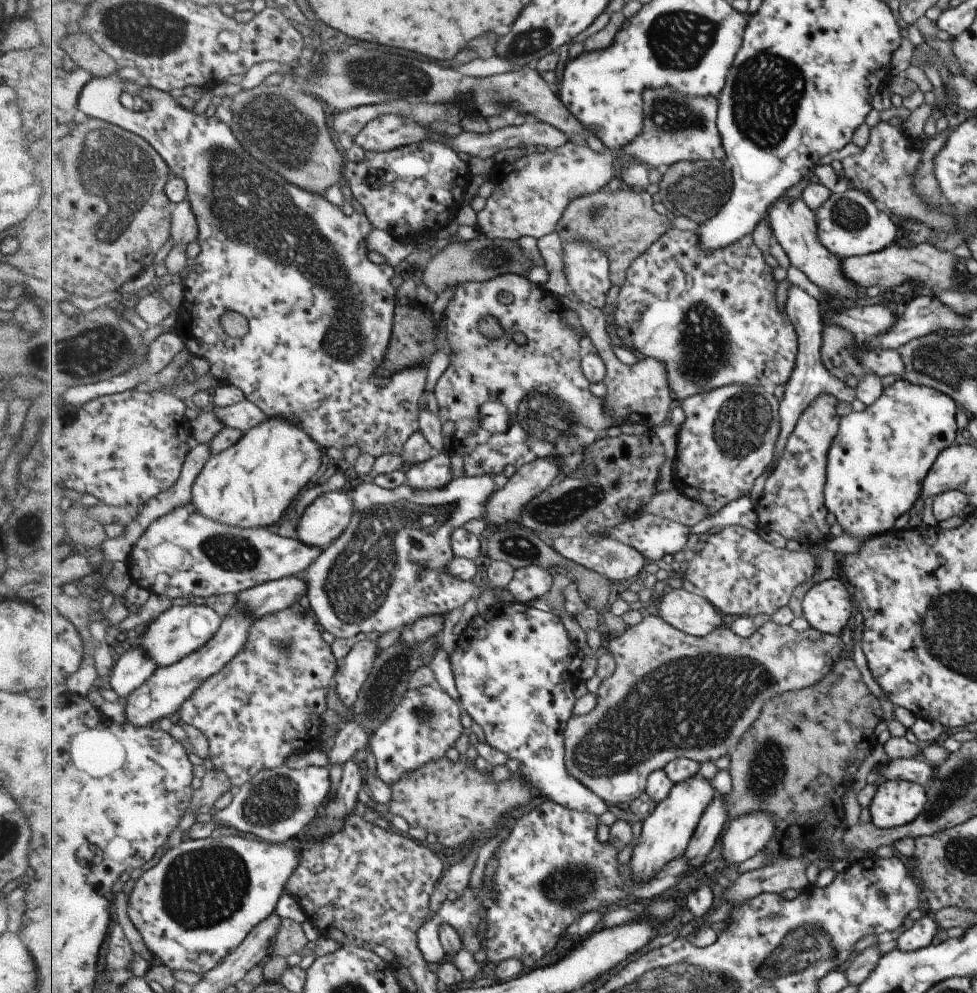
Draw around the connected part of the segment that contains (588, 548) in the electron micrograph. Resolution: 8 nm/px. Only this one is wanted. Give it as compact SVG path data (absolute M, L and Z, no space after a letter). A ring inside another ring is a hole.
M556 537L550 539L554 549L561 553L567 560L576 562L589 570L598 572L612 581L629 580L635 578L643 568L648 568L645 564L645 556L628 544L611 538L593 540L581 537Z

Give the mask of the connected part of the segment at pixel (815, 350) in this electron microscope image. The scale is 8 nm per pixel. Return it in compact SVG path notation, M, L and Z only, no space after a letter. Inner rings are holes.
M792 284L791 288L789 288L789 300L785 309L792 318L793 324L796 325L797 334L800 336L800 354L797 359L796 371L793 372L792 379L785 385L784 397L780 402L781 434L780 439L777 440L776 456L773 458L773 464L769 466L770 473L777 468L781 459L783 459L782 455L786 449L787 439L791 438L799 419L803 416L807 408L809 408L809 402L813 402L817 396L821 396L825 392L829 392L829 396L835 396L841 402L851 402L856 398L854 388L845 385L842 380L829 374L829 371L825 370L825 366L821 364L819 346L821 346L823 323L817 301L809 295L807 290L803 290L801 286Z

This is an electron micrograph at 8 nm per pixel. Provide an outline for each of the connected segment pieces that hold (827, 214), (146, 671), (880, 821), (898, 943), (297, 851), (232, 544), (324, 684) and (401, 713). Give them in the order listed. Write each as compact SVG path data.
M846 189L844 192L832 193L829 198L819 206L819 210L815 213L818 230L820 234L820 242L835 256L839 256L842 260L847 257L863 256L879 252L887 246L895 244L895 225L889 219L886 210L877 207L874 200L867 196L864 192L855 189Z
M137 642L131 650L115 658L110 674L110 686L125 700L141 688L159 667Z
M885 780L875 788L869 803L870 821L875 828L895 828L913 822L923 804L925 787L906 780Z
M924 913L913 921L909 929L900 930L895 936L895 946L903 951L916 951L931 945L931 940L937 932L937 923L932 915Z
M357 755L351 760L348 760L344 764L344 771L342 772L342 778L340 781L340 786L335 793L328 800L326 805L321 808L321 811L315 818L313 818L313 823L309 824L308 828L305 828L304 832L301 832L300 836L295 836L291 840L281 844L271 844L262 840L252 840L252 838L245 838L245 836L237 836L237 834L229 836L219 836L216 838L207 837L206 839L189 839L182 841L180 845L170 848L167 852L158 860L158 863L145 871L140 878L136 881L135 887L128 896L128 907L127 913L129 915L130 921L139 934L142 936L145 946L149 949L149 952L153 956L157 956L161 960L162 964L171 968L172 971L193 971L201 975L211 972L213 968L219 966L230 952L236 951L237 948L241 946L241 943L251 934L251 931L263 920L268 919L275 912L277 908L277 902L281 900L283 892L285 892L288 886L289 879L292 878L293 874L297 870L299 864L301 864L301 856L304 855L305 848L309 848L311 844L315 844L317 840L325 838L325 836L333 836L337 832L341 832L345 828L345 820L349 820L349 816L353 816L353 808L355 804L359 801L357 796L363 788L363 760L362 756Z
M189 503L161 516L157 522L153 522L147 528L147 532L133 547L127 567L131 582L149 593L167 596L171 600L174 598L190 600L209 598L215 594L237 595L260 584L301 575L319 558L322 550L322 548L303 544L301 540L297 540L297 537L283 538L279 533L273 534L265 527L242 529L239 526L229 526L229 524L211 520Z
M297 601L281 612L254 620L248 643L221 672L211 676L178 711L183 722L198 728L209 743L209 758L214 768L229 775L238 788L251 782L265 769L285 765L289 756L317 749L321 741L323 713L327 710L329 686L336 678L337 657L325 642L316 613Z
M424 686L406 690L395 710L379 730L371 734L370 750L376 757L378 777L388 786L399 782L409 772L447 756L447 752L463 736L461 706L441 687Z

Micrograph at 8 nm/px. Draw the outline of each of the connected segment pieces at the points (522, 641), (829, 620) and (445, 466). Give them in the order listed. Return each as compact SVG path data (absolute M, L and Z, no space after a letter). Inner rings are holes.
M499 602L493 607L489 608L485 613L478 614L468 624L465 631L459 636L457 640L456 651L454 651L450 657L452 669L455 675L456 685L461 696L461 703L463 709L470 715L473 721L482 727L485 735L485 742L491 747L499 750L507 759L519 760L521 762L520 775L524 780L527 780L533 788L537 788L540 793L541 799L556 802L561 806L565 806L569 809L573 809L579 812L595 814L595 816L601 817L605 813L608 813L607 804L605 800L600 796L597 796L596 792L589 790L585 784L580 780L575 780L573 776L569 776L568 765L565 760L565 730L567 730L569 720L575 715L577 696L575 696L575 686L583 680L581 678L581 662L583 662L583 650L569 638L569 632L565 630L563 622L558 615L553 614L551 610L546 612L538 610L530 606L529 603L519 602Z
M837 578L815 583L803 600L808 625L826 635L839 635L851 614L851 602L845 586Z
M439 452L425 462L416 463L407 472L407 483L415 490L443 488L455 478L451 466L451 452Z

